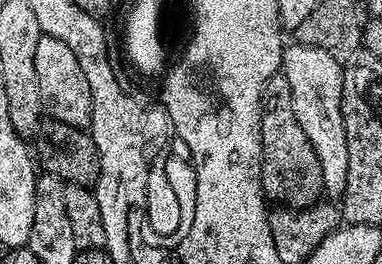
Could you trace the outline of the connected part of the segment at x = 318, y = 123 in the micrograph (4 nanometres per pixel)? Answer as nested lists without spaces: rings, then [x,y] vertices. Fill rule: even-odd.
[[[293,42],[290,48],[288,45],[284,49],[280,71],[291,84],[291,106],[295,110],[295,119],[303,128],[303,134],[307,134],[323,166],[324,195],[329,198],[340,198],[345,194],[345,183],[347,182],[347,134],[341,113],[342,61],[331,58],[327,50],[319,50],[300,42]]]

